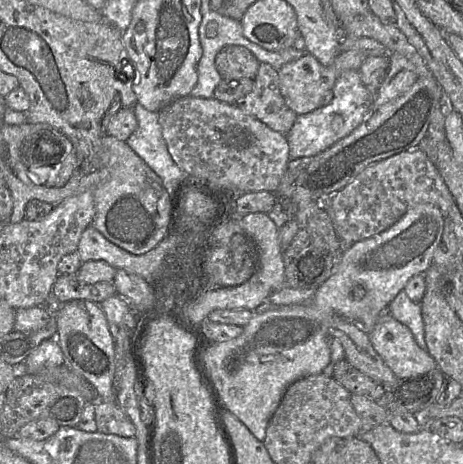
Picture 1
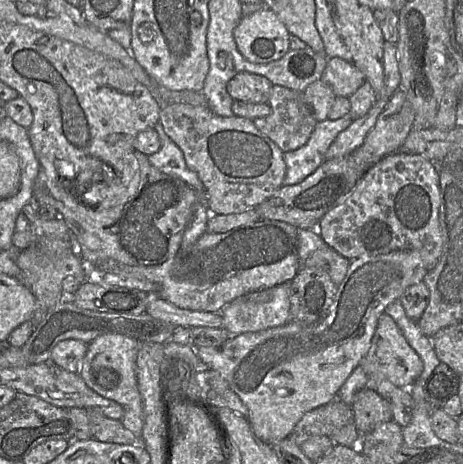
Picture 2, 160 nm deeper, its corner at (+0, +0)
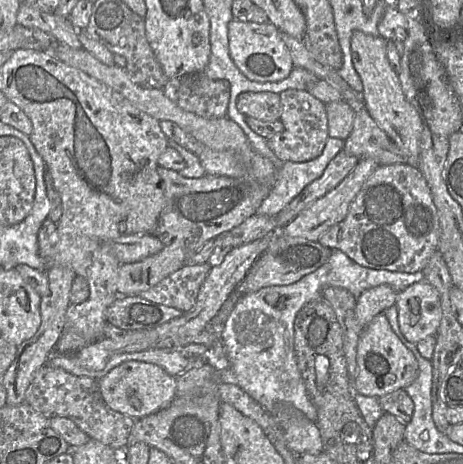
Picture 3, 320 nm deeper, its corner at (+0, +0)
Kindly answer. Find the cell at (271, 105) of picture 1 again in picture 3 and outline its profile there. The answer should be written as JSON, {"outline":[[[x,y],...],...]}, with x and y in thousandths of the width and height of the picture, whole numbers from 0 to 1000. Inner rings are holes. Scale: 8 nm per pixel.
{"outline":[[[618,192],[605,200],[613,280],[577,300],[577,308],[596,336],[616,347],[659,349],[693,334],[711,297],[704,224],[670,198]]]}

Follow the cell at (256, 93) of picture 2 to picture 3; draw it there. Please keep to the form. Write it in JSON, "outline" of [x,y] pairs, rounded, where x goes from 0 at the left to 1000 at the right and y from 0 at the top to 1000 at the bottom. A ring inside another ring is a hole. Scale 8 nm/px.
{"outline":[[[525,198],[512,211],[514,237],[533,252],[587,263],[609,246],[605,203],[594,198]]]}

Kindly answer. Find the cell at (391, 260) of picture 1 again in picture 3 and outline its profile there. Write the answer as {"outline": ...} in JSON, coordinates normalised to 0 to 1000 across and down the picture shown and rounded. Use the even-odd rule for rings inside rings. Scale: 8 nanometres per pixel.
{"outline":[[[825,612],[788,625],[769,642],[767,679],[773,696],[786,709],[799,692],[836,664],[855,657],[862,627]]]}

